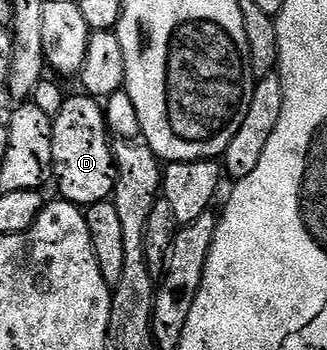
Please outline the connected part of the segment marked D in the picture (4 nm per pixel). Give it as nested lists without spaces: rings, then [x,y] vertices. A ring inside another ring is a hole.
[[[87,94],[69,95],[52,121],[54,185],[61,197],[77,206],[103,204],[116,191],[114,140],[104,117],[104,105]]]

